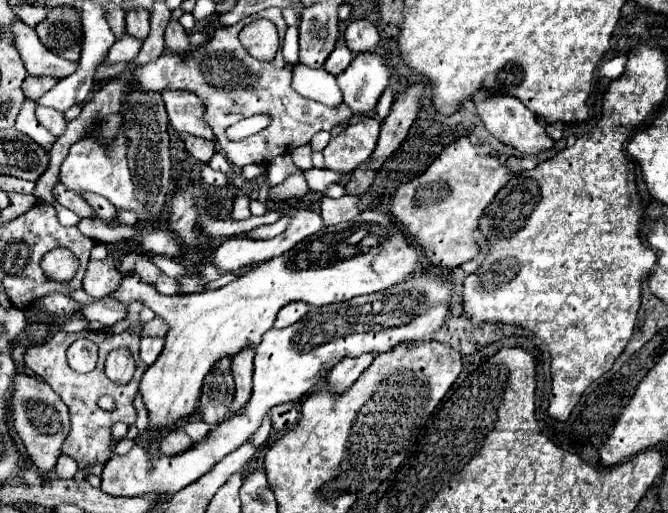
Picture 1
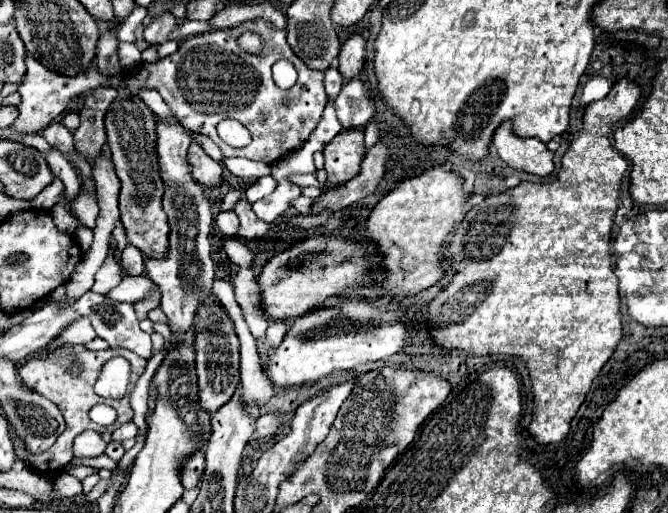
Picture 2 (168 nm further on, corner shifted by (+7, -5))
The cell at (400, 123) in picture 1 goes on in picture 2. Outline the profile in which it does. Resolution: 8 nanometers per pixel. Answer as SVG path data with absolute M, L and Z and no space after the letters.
M377 142L363 158L361 172L353 180L337 186L337 188L329 188L325 194L315 198L313 206L311 206L311 214L321 214L325 210L337 212L337 210L351 206L353 202L367 198L369 194L373 194L379 180L383 178L385 154L387 154L387 144Z

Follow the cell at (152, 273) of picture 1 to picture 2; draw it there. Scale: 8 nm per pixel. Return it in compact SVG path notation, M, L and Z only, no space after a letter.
M127 244L121 252L121 264L129 276L141 276L145 272L145 258L133 244Z

